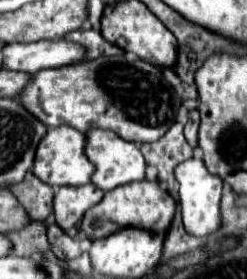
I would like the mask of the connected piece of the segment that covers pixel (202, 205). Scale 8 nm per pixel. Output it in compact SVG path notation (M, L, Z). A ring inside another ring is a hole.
M190 158L186 162L180 162L174 168L174 176L180 184L180 210L182 210L182 222L186 232L194 236L206 236L220 228L220 198L224 182L210 174L200 158Z

